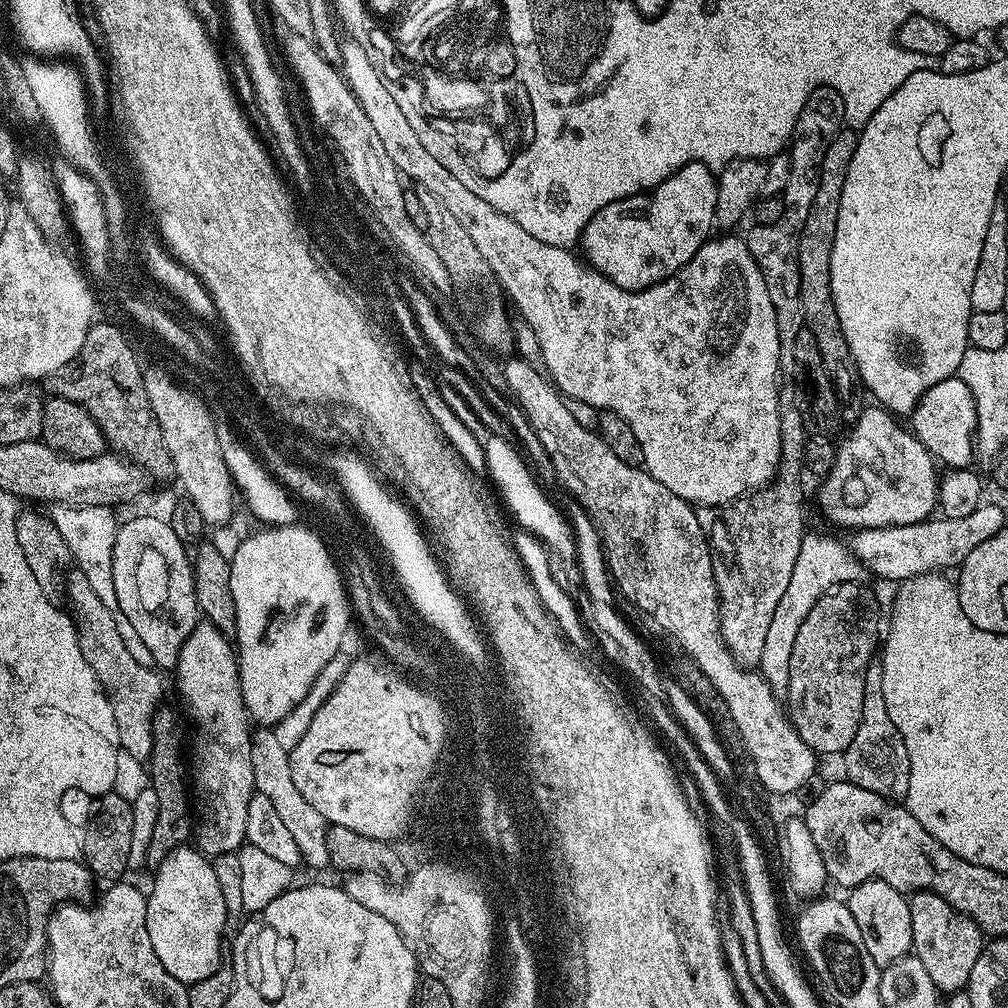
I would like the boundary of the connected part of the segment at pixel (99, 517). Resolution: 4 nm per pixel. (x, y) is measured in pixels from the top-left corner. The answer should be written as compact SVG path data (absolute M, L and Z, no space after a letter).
M55 505L51 511L50 519L55 528L62 534L62 538L66 542L67 548L71 551L77 569L86 574L90 586L93 587L98 598L105 603L106 608L115 611L118 634L122 635L122 642L130 650L130 654L137 659L137 663L141 663L142 666L147 668L153 668L155 667L153 654L143 645L142 640L138 638L138 634L135 633L135 627L130 623L130 618L119 611L117 594L114 591L113 574L113 548L119 525L113 514L114 512L106 507L78 508L68 505Z

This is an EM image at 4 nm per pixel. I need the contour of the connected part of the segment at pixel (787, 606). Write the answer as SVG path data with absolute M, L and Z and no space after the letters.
M805 533L789 585L786 586L786 591L779 599L778 607L770 620L769 632L765 637L765 649L762 650L762 657L757 664L758 671L770 686L773 696L782 698L788 693L791 651L794 650L798 629L806 620L806 615L814 608L815 602L840 584L859 583L865 572L864 565L852 555L851 549L845 543L843 545L828 536Z

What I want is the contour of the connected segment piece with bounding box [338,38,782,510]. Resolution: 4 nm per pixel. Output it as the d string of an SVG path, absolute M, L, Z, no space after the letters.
M348 38L341 43L338 64L342 69L342 75L348 88L354 94L354 98L358 98L366 118L370 118L386 154L390 154L390 162L394 162L401 177L405 181L413 180L417 184L413 184L417 189L437 196L446 206L446 210L450 210L450 214L454 214L454 218L458 218L458 223L465 228L466 235L474 241L474 246L478 246L478 254L482 254L482 258L486 258L486 266L490 266L495 283L499 285L503 295L511 303L512 300L516 303L516 308L520 311L518 312L519 319L528 322L531 329L534 330L541 347L539 359L542 361L543 371L547 373L553 385L564 396L578 398L598 410L618 414L618 418L622 418L628 423L630 430L634 430L634 438L638 438L638 442L642 446L644 471L651 474L658 482L662 482L662 486L666 486L666 490L670 490L670 494L678 494L678 498L687 500L693 506L708 504L704 506L716 510L721 506L731 505L757 490L767 488L776 479L776 473L780 470L780 447L782 446L780 437L780 393L782 391L780 344L782 344L782 338L778 334L774 302L770 302L770 290L766 290L762 270L758 266L758 262L754 262L747 243L741 237L739 240L738 237L732 236L736 234L720 234L724 236L718 237L719 235L717 235L715 238L709 238L698 250L698 254L694 254L694 258L690 258L690 262L686 262L686 266L682 266L670 278L637 292L626 290L622 286L610 282L610 278L606 278L595 268L589 268L579 255L571 256L573 253L569 249L550 246L546 242L538 242L538 238L534 238L534 234L529 234L527 230L522 230L522 226L518 226L518 222L514 222L514 218L494 210L494 206L490 206L490 202L486 202L486 198L478 198L478 194L474 194L471 184L462 182L462 178L454 178L454 174L450 174L447 163L443 159L439 160L436 157L439 155L422 142L420 133L414 130L408 116L402 114L402 106L398 102L394 102L390 90L386 90L385 80L370 62L370 54L366 54L366 50L362 50L362 46L358 46L356 40Z

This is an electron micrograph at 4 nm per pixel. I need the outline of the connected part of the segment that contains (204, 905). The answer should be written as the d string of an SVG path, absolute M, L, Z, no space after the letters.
M181 846L170 853L155 872L156 881L152 884L152 892L147 893L146 906L146 930L150 930L154 954L158 954L158 962L162 962L178 982L186 985L202 982L202 978L214 974L214 970L222 966L220 943L224 940L224 923L230 920L226 902L222 902L222 886L218 886L218 877L212 869L212 860L195 846Z

